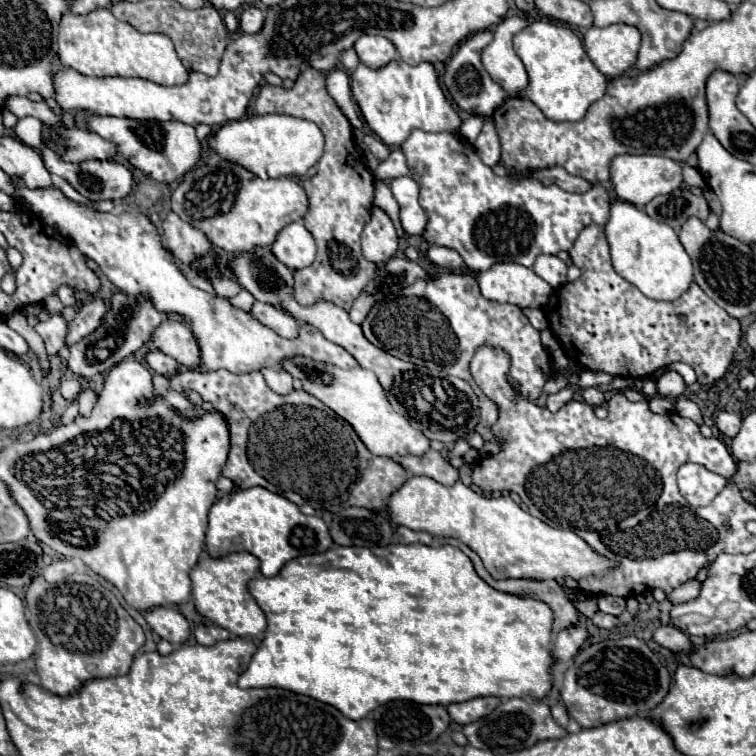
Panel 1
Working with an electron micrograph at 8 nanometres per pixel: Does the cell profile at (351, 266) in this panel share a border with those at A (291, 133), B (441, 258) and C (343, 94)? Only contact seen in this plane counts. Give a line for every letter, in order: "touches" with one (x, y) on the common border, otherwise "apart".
A: touches (305, 120)
B: apart
C: touches (337, 103)

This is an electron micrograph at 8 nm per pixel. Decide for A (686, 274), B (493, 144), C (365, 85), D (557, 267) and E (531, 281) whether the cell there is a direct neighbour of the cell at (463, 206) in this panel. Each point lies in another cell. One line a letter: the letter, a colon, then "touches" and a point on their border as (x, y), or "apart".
A: touches (609, 213)
B: touches (479, 157)
C: touches (427, 131)
D: touches (542, 254)
E: touches (504, 262)

